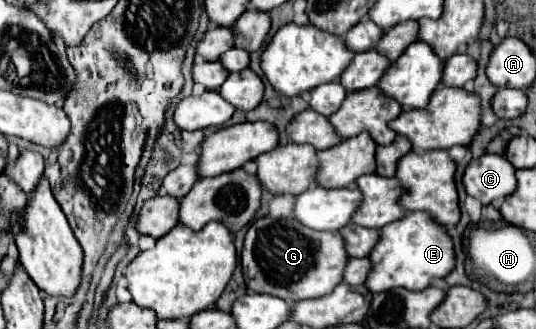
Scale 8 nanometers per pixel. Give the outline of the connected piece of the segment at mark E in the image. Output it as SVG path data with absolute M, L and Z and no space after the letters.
M412 211L404 219L380 229L380 241L368 257L372 261L372 271L364 285L370 293L388 291L392 287L424 289L432 283L432 279L444 279L456 267L454 243L450 235L444 225L436 223L436 219L426 211Z

